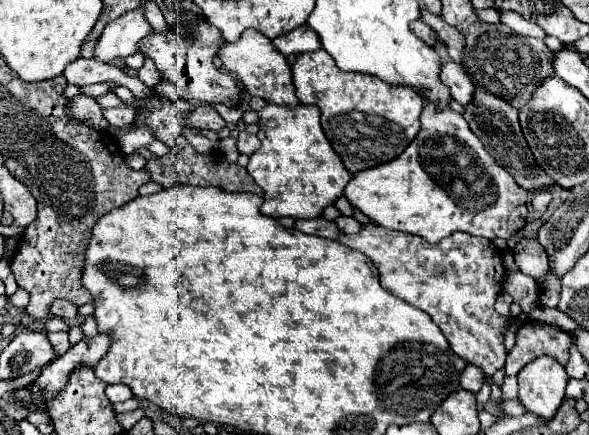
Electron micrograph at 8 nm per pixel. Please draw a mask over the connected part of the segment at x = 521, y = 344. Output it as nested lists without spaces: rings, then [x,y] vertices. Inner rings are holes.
[[[526,322],[516,334],[516,342],[508,353],[504,371],[507,376],[517,376],[520,370],[538,356],[554,356],[560,364],[568,362],[568,348],[572,340],[568,332],[542,322]]]

